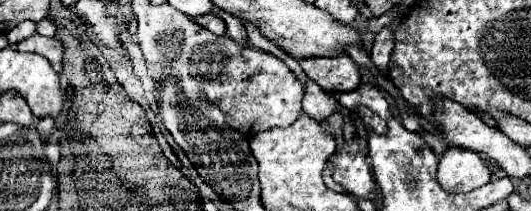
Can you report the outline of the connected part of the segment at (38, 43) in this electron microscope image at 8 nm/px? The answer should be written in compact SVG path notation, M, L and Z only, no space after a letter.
M35 35L35 37L29 37L27 41L21 41L17 45L19 51L33 51L33 53L39 53L43 57L49 59L51 65L59 65L63 61L63 53L65 53L65 47L59 39L55 37L43 37L43 35Z

